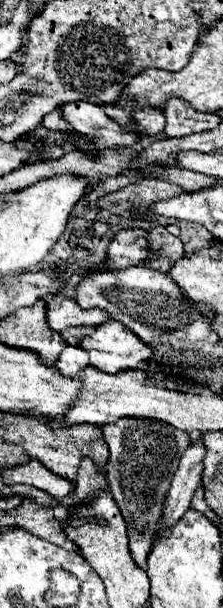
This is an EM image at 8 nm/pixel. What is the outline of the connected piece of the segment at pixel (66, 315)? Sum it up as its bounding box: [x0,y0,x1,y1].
[46,294,108,332]

